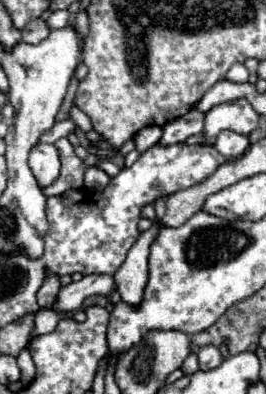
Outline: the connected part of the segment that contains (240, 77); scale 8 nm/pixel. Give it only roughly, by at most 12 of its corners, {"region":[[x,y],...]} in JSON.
{"region":[[245,64],[229,70],[227,78],[233,82],[247,82],[249,70]]}

